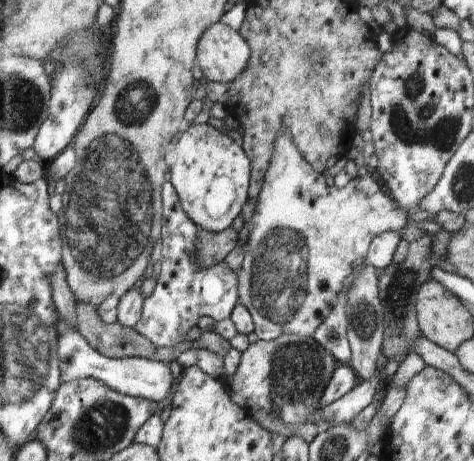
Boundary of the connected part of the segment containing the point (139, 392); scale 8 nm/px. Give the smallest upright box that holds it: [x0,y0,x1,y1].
[57,318,173,404]

